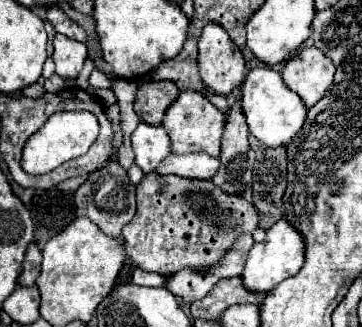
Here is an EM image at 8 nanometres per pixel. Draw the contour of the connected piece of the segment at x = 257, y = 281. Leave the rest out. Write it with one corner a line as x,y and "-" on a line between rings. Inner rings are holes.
280,219
266,231
266,239
262,243
254,243
252,249
248,251
248,259
240,275
242,285
252,293
268,293
284,279
294,277
294,273
298,273
298,269
302,267
302,261
304,261
302,235
296,229
292,229
292,225
286,225
284,219

